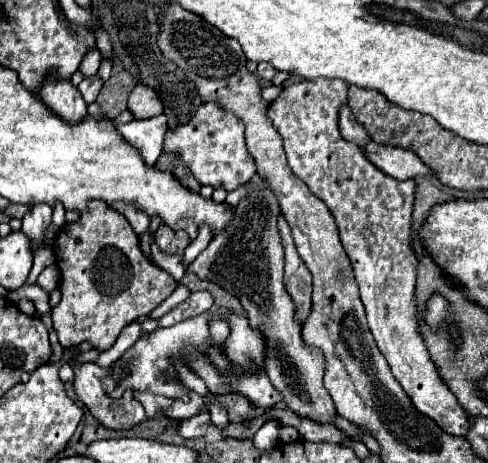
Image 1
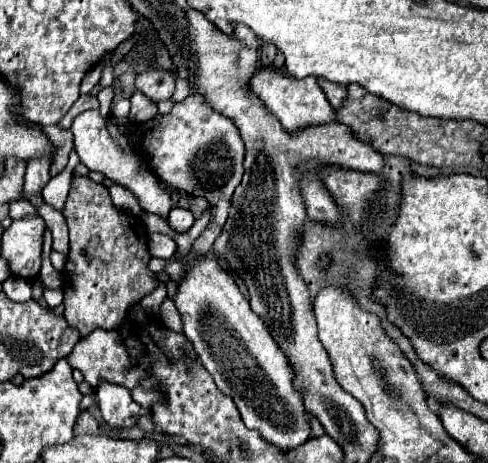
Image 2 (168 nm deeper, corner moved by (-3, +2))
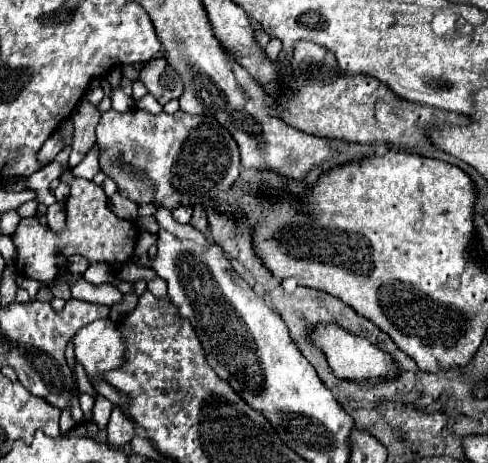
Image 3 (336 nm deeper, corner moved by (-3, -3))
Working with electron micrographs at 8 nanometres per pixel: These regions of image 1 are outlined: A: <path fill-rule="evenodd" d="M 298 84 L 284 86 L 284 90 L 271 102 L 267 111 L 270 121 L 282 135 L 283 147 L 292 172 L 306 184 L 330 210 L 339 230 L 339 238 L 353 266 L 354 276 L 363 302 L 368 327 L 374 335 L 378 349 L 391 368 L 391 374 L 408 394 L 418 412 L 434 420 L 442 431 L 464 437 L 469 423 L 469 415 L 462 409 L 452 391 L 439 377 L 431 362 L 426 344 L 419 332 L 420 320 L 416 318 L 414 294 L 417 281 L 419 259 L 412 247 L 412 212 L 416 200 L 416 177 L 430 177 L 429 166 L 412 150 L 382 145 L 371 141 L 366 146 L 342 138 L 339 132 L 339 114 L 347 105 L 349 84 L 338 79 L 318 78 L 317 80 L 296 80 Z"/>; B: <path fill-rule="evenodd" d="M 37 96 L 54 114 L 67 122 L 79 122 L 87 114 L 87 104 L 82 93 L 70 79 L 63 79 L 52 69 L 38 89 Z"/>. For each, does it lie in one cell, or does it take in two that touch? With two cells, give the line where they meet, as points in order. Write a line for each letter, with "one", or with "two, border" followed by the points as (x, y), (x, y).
A: two, border (363, 147), (367, 159), (387, 175), (400, 181), (403, 179), (414, 179)
B: one

